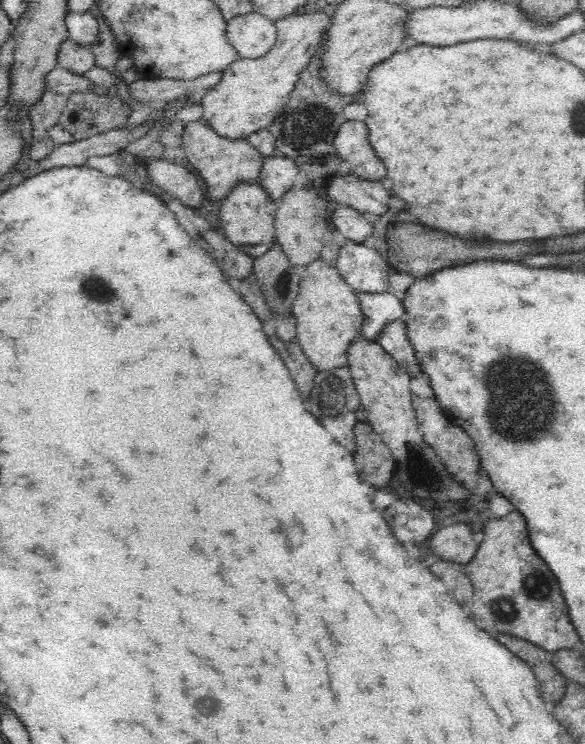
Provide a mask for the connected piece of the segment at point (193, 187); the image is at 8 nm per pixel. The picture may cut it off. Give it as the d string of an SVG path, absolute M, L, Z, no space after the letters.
M146 158L140 162L149 184L163 189L166 194L197 210L202 206L205 194L198 184L196 173L165 158Z

